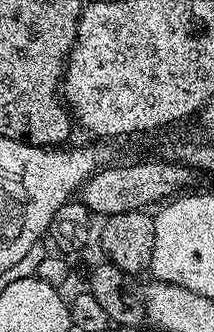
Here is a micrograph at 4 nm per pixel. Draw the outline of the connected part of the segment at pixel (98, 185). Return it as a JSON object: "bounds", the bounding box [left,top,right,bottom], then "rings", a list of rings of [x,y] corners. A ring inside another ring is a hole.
{"bounds":[79,159,198,217],"rings":[[[152,159],[146,163],[128,163],[125,167],[104,168],[103,166],[91,175],[84,182],[84,186],[80,188],[79,202],[85,203],[89,211],[96,217],[130,213],[131,210],[152,209],[181,193],[187,192],[191,188],[188,186],[198,178],[197,172],[187,163],[163,162],[158,163]]]}

